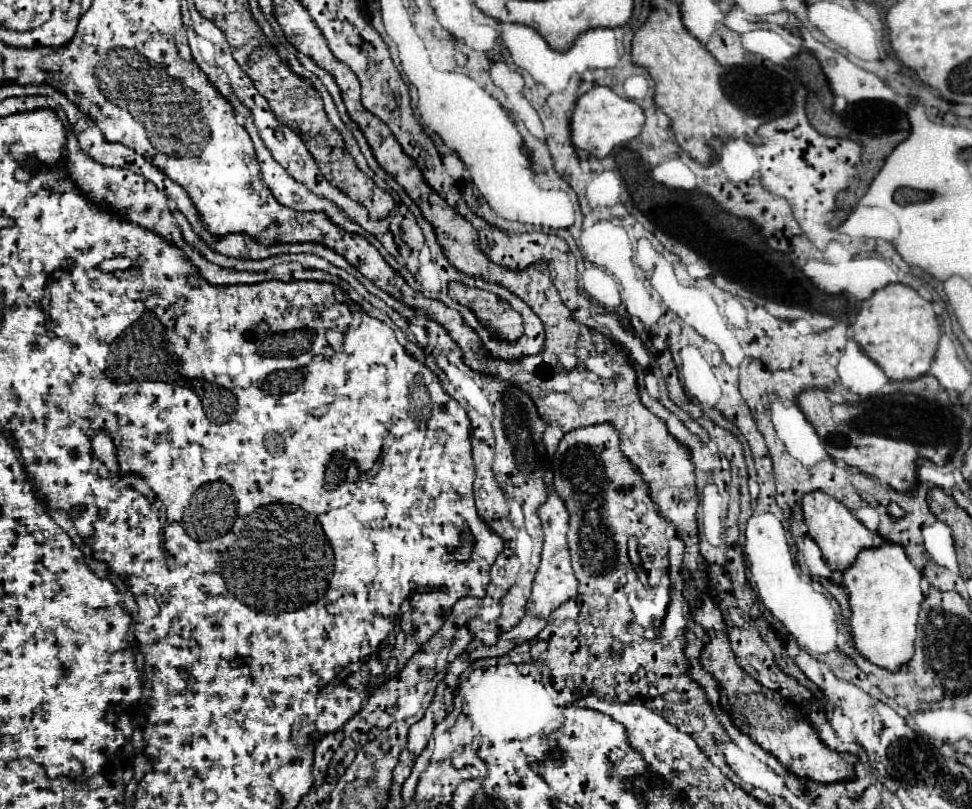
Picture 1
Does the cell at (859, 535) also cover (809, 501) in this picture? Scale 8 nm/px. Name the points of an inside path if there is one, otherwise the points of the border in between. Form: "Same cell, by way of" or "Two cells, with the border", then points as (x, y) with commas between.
Same cell, by way of (813, 512)

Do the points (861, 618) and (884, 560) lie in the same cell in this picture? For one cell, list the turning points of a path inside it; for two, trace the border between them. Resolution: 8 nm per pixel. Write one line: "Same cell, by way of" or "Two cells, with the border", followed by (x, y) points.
Same cell, by way of (886, 593)

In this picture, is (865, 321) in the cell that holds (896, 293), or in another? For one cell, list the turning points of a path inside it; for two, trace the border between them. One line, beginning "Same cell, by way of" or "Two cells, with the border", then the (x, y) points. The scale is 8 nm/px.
Same cell, by way of (883, 310)

